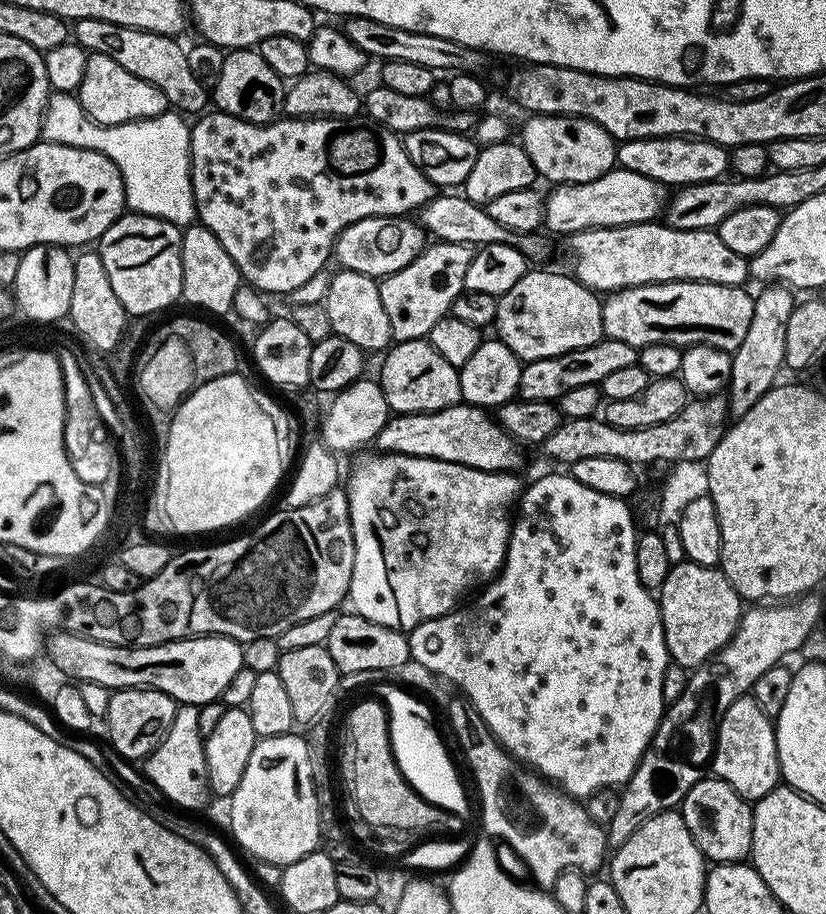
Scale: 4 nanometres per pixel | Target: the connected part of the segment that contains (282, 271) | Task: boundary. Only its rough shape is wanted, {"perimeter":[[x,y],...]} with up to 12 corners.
{"perimeter":[[370,119],[192,134],[198,220],[261,293],[437,195]]}

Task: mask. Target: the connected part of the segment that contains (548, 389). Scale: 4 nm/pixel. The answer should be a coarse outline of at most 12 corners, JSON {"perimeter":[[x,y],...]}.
{"perimeter":[[602,339],[520,369],[521,400],[559,401],[574,386],[638,362],[638,349]]}

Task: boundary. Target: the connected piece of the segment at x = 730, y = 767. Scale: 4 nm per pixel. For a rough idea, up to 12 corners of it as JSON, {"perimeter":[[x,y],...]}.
{"perimeter":[[750,694],[714,733],[715,779],[749,802],[781,783],[773,717]]}

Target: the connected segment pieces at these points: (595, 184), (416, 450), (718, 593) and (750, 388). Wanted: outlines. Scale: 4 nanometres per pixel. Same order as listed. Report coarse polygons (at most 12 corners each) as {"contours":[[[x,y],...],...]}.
{"contours":[[[619,166],[547,193],[544,224],[584,232],[646,224],[665,185]],[[463,402],[389,415],[380,452],[515,473],[525,449]],[[674,564],[658,599],[671,663],[721,652],[742,598],[719,567]],[[764,286],[732,353],[728,411],[739,418],[785,367],[786,322],[798,303]]]}

